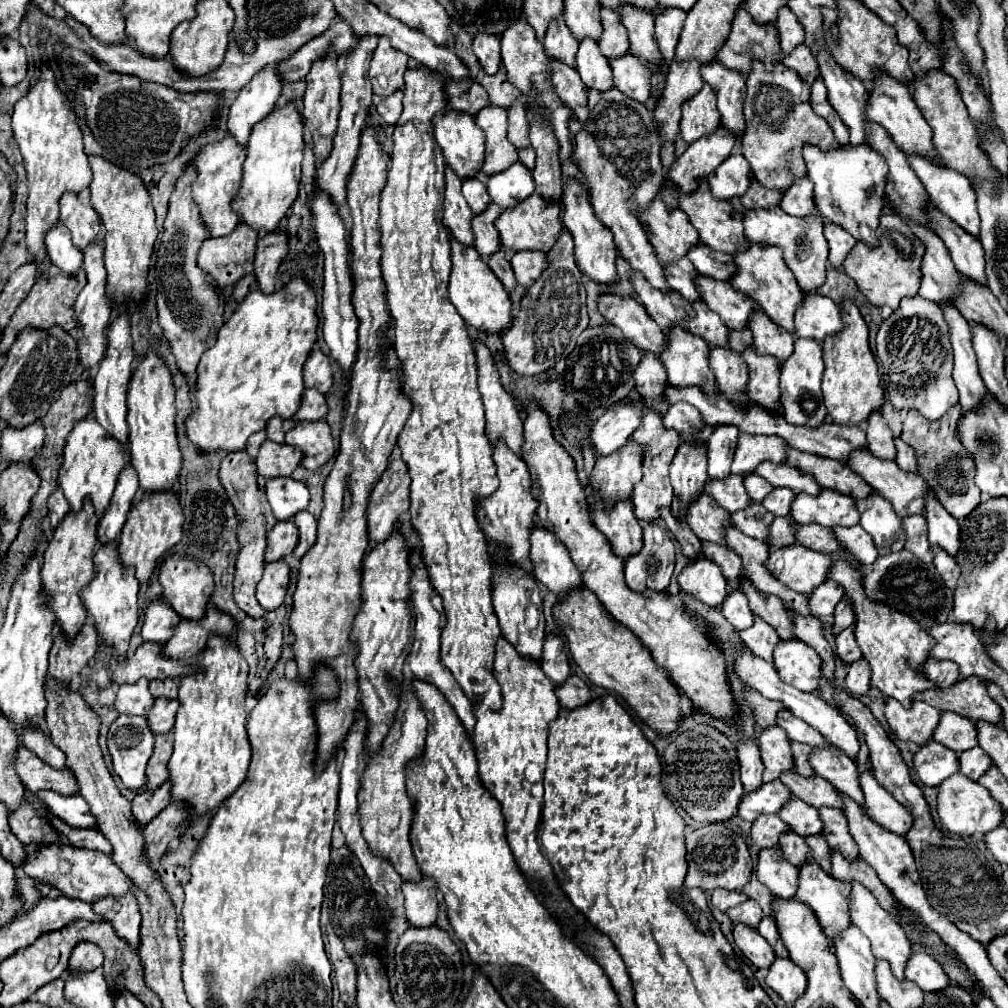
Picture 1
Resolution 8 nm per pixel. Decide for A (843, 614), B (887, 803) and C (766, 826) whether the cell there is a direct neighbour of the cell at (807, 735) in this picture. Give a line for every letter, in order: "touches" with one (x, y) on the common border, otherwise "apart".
A: apart
B: apart
C: apart

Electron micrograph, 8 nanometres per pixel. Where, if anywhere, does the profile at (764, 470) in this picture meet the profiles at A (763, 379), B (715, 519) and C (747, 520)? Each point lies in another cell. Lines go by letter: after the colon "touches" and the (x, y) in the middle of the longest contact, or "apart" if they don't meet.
A: apart
B: apart
C: apart

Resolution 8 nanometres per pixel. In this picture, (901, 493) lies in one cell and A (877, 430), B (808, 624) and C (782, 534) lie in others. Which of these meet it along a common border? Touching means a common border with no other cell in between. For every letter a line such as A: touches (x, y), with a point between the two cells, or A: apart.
A: touches (879, 456)
B: apart
C: apart

